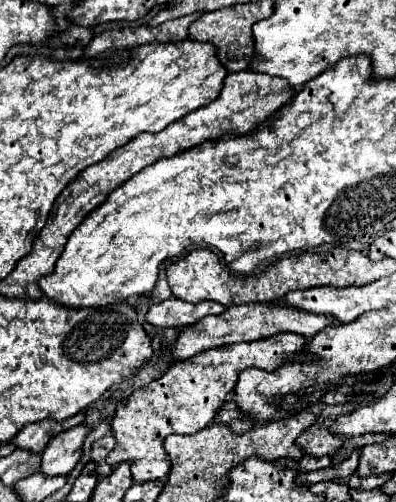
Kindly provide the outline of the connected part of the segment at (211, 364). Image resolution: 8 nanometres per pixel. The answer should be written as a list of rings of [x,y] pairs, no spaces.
[[[283,332],[279,336],[271,336],[271,338],[265,338],[265,340],[239,342],[239,344],[211,348],[211,350],[201,352],[199,356],[175,362],[173,366],[169,366],[165,370],[165,374],[161,378],[149,382],[143,388],[135,388],[127,402],[117,404],[115,416],[111,418],[111,432],[117,440],[117,446],[105,458],[107,464],[117,466],[121,462],[131,462],[133,484],[143,484],[143,482],[165,478],[169,474],[169,468],[171,468],[167,452],[163,450],[163,440],[165,440],[167,434],[195,434],[195,432],[203,430],[205,426],[211,424],[211,416],[215,416],[215,408],[219,408],[219,404],[225,404],[225,400],[229,398],[231,390],[237,384],[237,376],[239,376],[241,370],[251,368],[251,366],[259,366],[261,370],[275,370],[287,360],[287,356],[293,356],[303,346],[305,346],[303,336],[295,336],[293,332]]]

